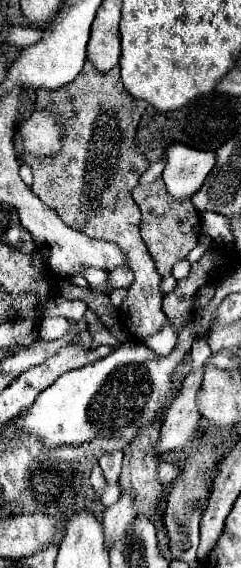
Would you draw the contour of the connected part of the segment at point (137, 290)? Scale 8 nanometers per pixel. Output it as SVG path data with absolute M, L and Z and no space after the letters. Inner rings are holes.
M125 192L119 196L117 204L111 208L103 208L103 210L89 210L89 218L87 222L79 228L83 234L97 238L97 240L109 240L119 244L127 258L129 258L129 268L135 274L135 282L129 286L129 292L125 296L125 300L121 302L119 308L119 322L129 330L129 336L133 340L141 340L147 338L151 334L155 334L157 330L163 328L163 324L167 322L167 316L161 310L161 300L163 300L163 292L161 292L161 276L155 270L155 262L139 234L139 208L135 200L131 198L131 192Z

